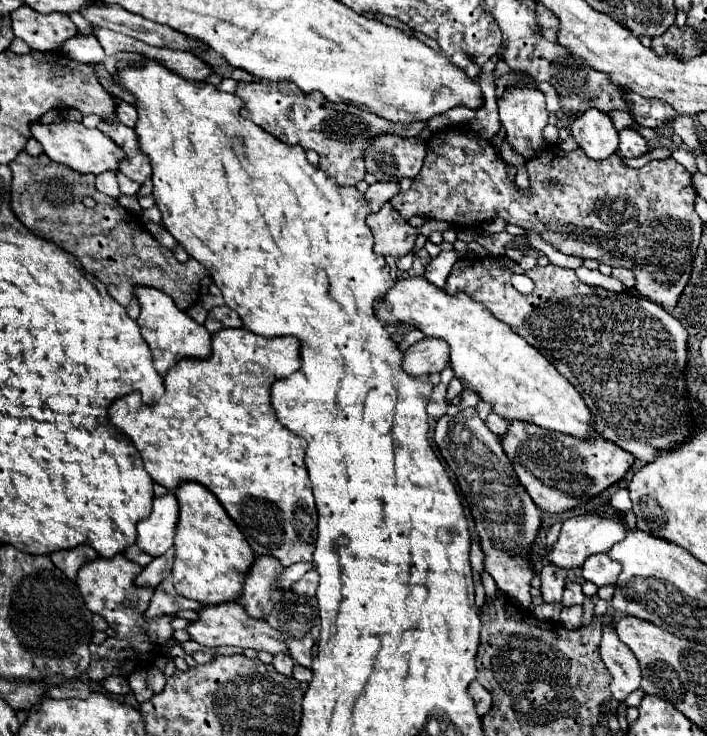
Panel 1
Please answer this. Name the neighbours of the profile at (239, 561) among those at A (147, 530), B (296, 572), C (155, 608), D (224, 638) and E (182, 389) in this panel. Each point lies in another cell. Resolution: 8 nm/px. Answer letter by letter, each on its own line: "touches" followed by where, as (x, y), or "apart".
A: touches (178, 516)
B: apart
C: touches (180, 594)
D: touches (221, 603)
E: touches (224, 509)

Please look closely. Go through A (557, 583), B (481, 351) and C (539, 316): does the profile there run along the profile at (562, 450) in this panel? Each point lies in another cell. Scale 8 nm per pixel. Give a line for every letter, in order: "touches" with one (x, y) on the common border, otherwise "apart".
A: apart
B: touches (553, 431)
C: touches (618, 446)

